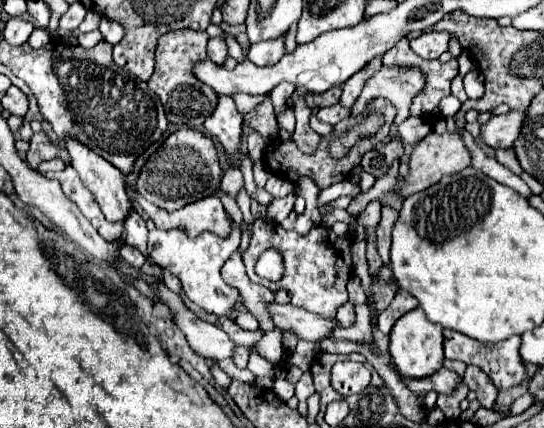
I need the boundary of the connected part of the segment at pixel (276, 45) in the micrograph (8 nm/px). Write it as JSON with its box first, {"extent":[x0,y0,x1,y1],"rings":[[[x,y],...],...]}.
{"extent":[247,36,287,66],"rings":[[[279,36],[277,40],[265,40],[261,44],[251,44],[247,58],[257,66],[269,66],[269,64],[277,64],[281,56],[285,56],[285,52],[287,52],[285,36]]]}

